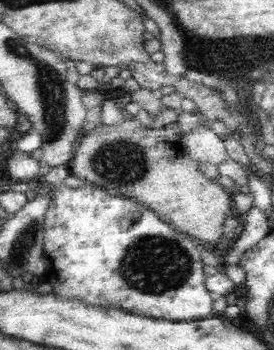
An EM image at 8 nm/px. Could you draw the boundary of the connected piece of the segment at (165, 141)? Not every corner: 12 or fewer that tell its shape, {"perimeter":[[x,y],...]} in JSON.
{"perimeter":[[177,110],[81,135],[70,174],[221,243],[236,189],[199,171]]}

